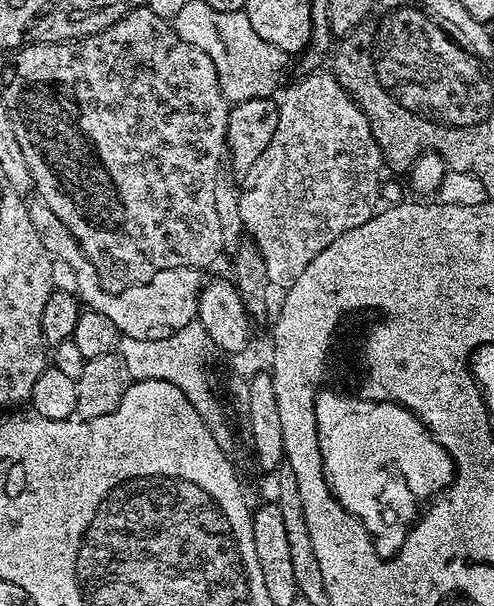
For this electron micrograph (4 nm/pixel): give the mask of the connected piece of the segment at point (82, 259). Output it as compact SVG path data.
M30 203L28 209L31 226L35 226L35 234L39 234L39 242L43 242L45 253L53 260L71 266L71 274L75 274L77 283L76 295L92 311L111 318L111 322L122 337L165 339L182 330L183 326L196 321L197 299L203 283L202 269L179 266L171 270L159 270L159 274L155 274L144 284L132 284L131 287L120 289L114 294L101 283L101 275L97 273L95 266L91 266L87 254L79 246L77 239L67 230L67 226L63 226L63 222L59 222L59 218L55 218L55 214L46 204Z

